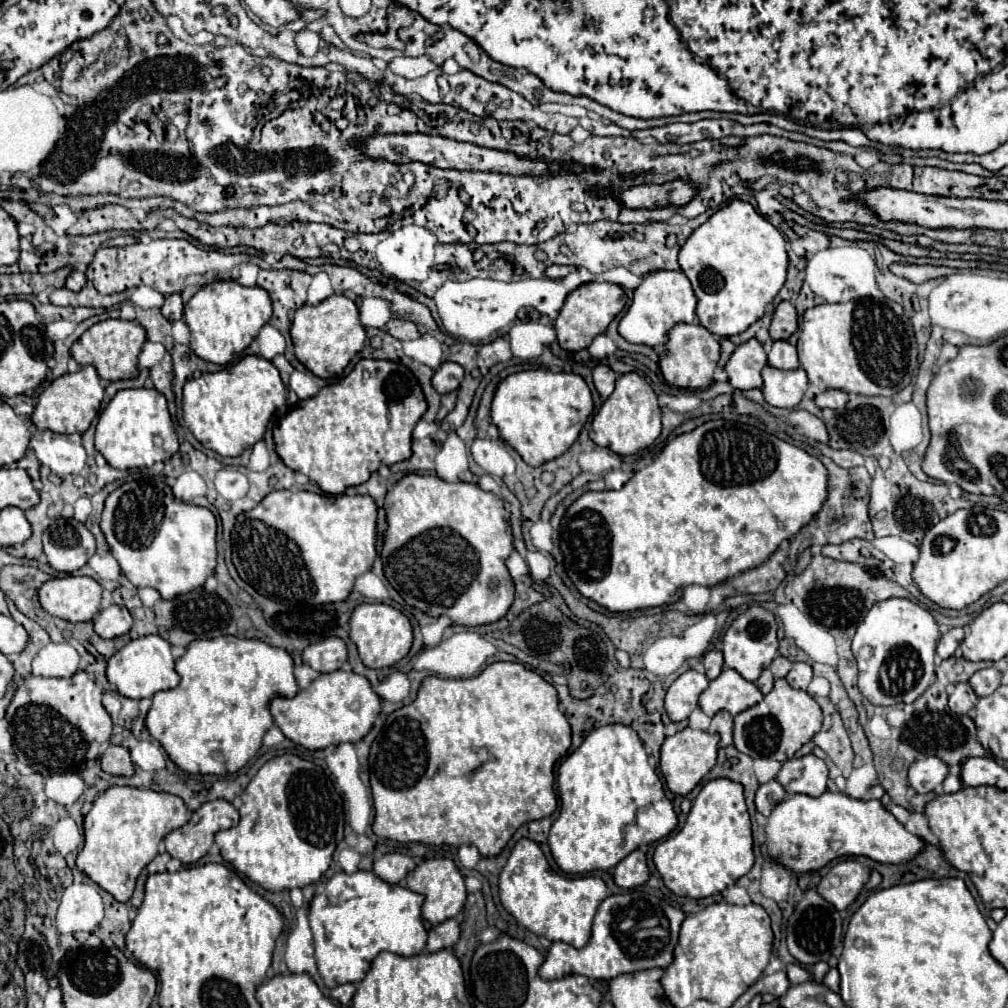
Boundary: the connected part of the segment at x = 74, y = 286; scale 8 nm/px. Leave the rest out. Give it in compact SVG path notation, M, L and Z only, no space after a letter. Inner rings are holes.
M73 272L73 274L67 278L65 288L67 288L67 290L73 290L73 292L79 292L79 290L85 286L85 282L87 282L87 278L85 278L83 272Z

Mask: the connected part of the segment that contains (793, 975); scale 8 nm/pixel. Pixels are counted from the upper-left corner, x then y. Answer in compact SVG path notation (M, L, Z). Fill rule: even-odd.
M787 964L785 972L787 972L787 978L789 978L789 982L791 982L793 986L803 984L803 982L807 982L807 980L811 978L811 976L809 976L809 972L807 972L801 964Z

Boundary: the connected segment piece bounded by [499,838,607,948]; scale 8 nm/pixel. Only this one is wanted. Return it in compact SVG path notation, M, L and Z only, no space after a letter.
M521 838L499 874L499 898L503 908L529 932L545 936L551 942L561 940L575 948L583 948L591 938L591 922L597 906L607 898L607 886L595 876L573 878L553 872L541 848L533 840Z

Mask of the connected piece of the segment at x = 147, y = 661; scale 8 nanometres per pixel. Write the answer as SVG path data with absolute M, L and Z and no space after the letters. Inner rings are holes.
M149 634L143 638L131 640L119 652L115 652L107 660L105 676L117 688L117 692L121 696L133 698L133 700L151 698L155 692L171 690L179 684L179 674L175 672L175 660L171 656L171 646L167 640L163 640L157 634Z

